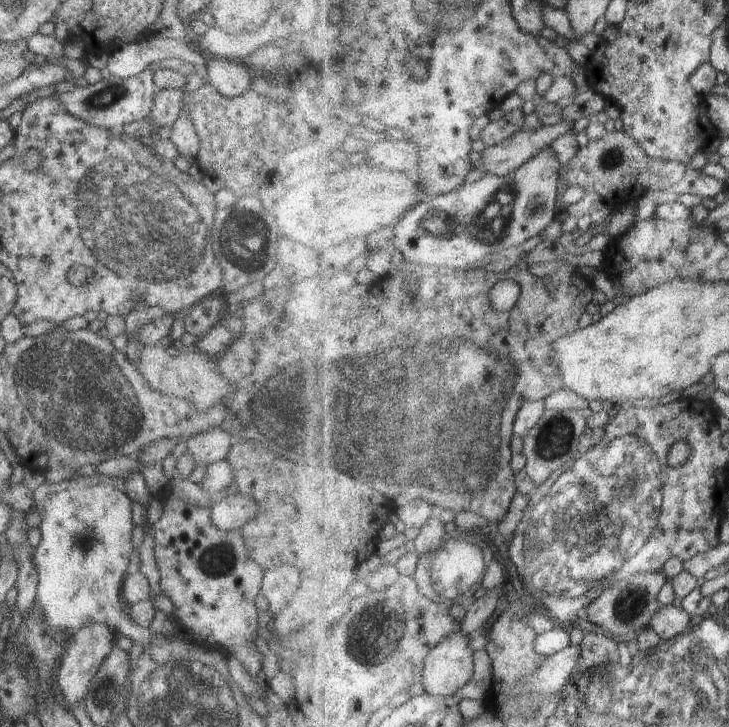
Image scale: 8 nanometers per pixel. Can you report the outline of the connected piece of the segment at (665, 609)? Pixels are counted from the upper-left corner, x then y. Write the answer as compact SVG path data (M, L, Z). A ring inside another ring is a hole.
M671 604L662 607L662 612L654 618L653 627L664 641L673 642L681 634L686 633L694 623L694 618L685 611L683 606Z

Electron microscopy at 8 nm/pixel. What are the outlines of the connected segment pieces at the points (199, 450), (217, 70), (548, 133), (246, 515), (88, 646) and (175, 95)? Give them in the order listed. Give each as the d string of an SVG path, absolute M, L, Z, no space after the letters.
M208 430L192 436L186 451L196 466L210 466L214 462L228 458L230 452L230 434L224 430Z
M210 59L206 64L208 82L222 96L236 98L250 90L253 75L244 64L228 59Z
M570 120L557 125L543 125L535 131L520 130L506 142L483 150L481 168L475 168L471 180L485 174L508 176L550 148L560 136L572 133L572 130L574 122Z
M240 493L222 495L211 506L210 520L222 531L241 529L250 520L255 520L259 512L258 504L252 500L252 496Z
M89 624L88 626L76 630L70 634L72 640L70 645L66 647L65 653L60 661L58 672L56 673L56 686L64 696L66 703L74 708L76 704L80 704L88 694L90 681L93 676L96 676L98 668L102 666L104 658L112 652L112 645L115 641L112 630L106 624Z
M154 90L154 106L150 112L150 123L154 124L154 132L159 128L172 126L180 114L182 114L182 100L184 90Z

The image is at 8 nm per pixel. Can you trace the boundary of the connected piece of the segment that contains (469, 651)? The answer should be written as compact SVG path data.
M460 630L428 654L422 682L428 693L453 697L474 678L476 651L471 646L473 637Z

